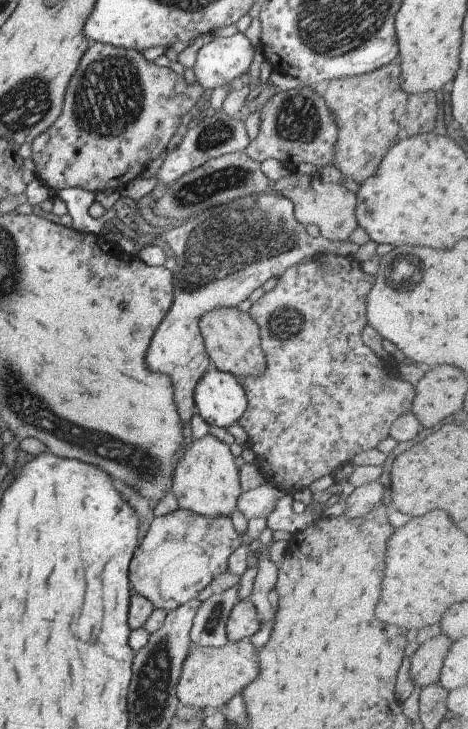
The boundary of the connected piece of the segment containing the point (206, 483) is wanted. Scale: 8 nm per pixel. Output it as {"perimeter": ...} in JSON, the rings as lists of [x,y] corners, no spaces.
{"perimeter":[[[207,433],[199,439],[192,439],[177,456],[170,480],[172,495],[178,508],[206,517],[227,517],[236,508],[236,498],[241,493],[238,468],[229,453],[229,447],[215,436]]]}

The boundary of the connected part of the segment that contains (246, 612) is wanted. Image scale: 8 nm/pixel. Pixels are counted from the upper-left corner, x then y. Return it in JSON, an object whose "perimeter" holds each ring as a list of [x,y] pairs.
{"perimeter":[[[248,597],[238,599],[232,606],[226,622],[226,635],[229,641],[238,641],[248,638],[259,630],[262,622],[257,620],[255,608]]]}

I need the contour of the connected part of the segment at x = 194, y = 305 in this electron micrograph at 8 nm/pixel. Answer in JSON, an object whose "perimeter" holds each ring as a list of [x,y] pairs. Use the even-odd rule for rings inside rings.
{"perimeter":[[[276,191],[243,195],[241,200],[225,203],[224,206],[203,209],[195,218],[166,228],[162,239],[173,251],[176,259],[176,267],[172,271],[173,300],[149,341],[145,352],[145,366],[147,370],[163,372],[173,378],[173,400],[181,424],[187,424],[187,420],[195,413],[193,389],[211,364],[198,329],[198,320],[202,314],[219,307],[239,306],[240,302],[265,280],[269,280],[271,276],[280,277],[285,269],[295,265],[301,258],[311,259],[316,253],[353,257],[359,247],[349,239],[330,241],[321,236],[309,237],[305,227],[294,217],[293,205]]]}

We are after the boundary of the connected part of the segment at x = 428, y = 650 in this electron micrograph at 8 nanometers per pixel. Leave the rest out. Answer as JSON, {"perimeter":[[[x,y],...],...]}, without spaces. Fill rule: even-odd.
{"perimeter":[[[435,635],[420,644],[411,657],[408,675],[414,686],[422,689],[431,683],[437,683],[443,659],[452,640],[447,635]]]}

